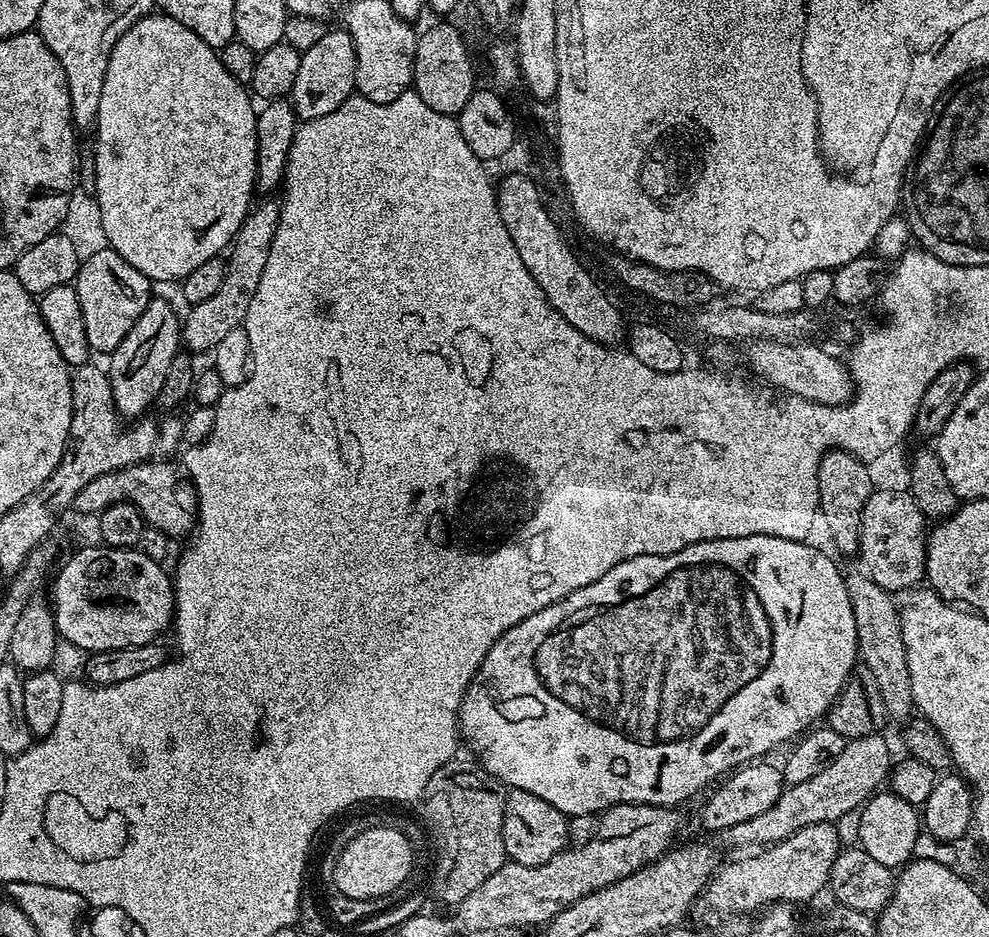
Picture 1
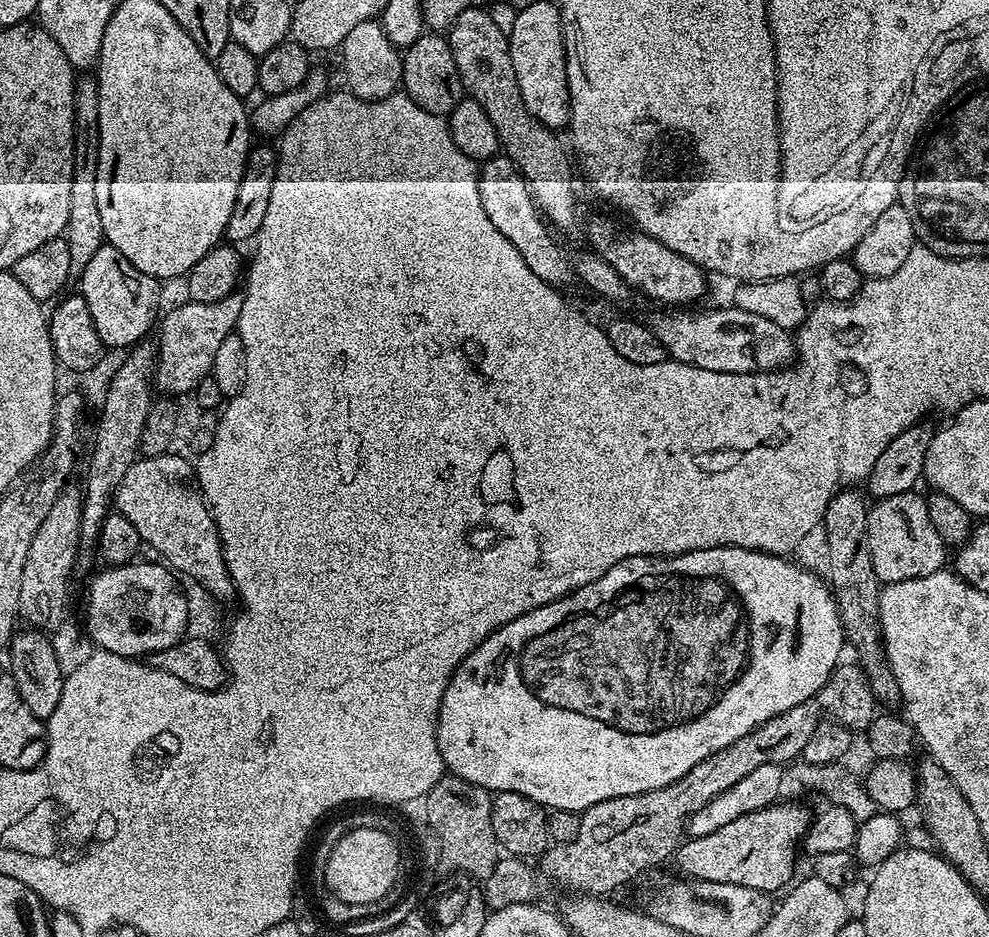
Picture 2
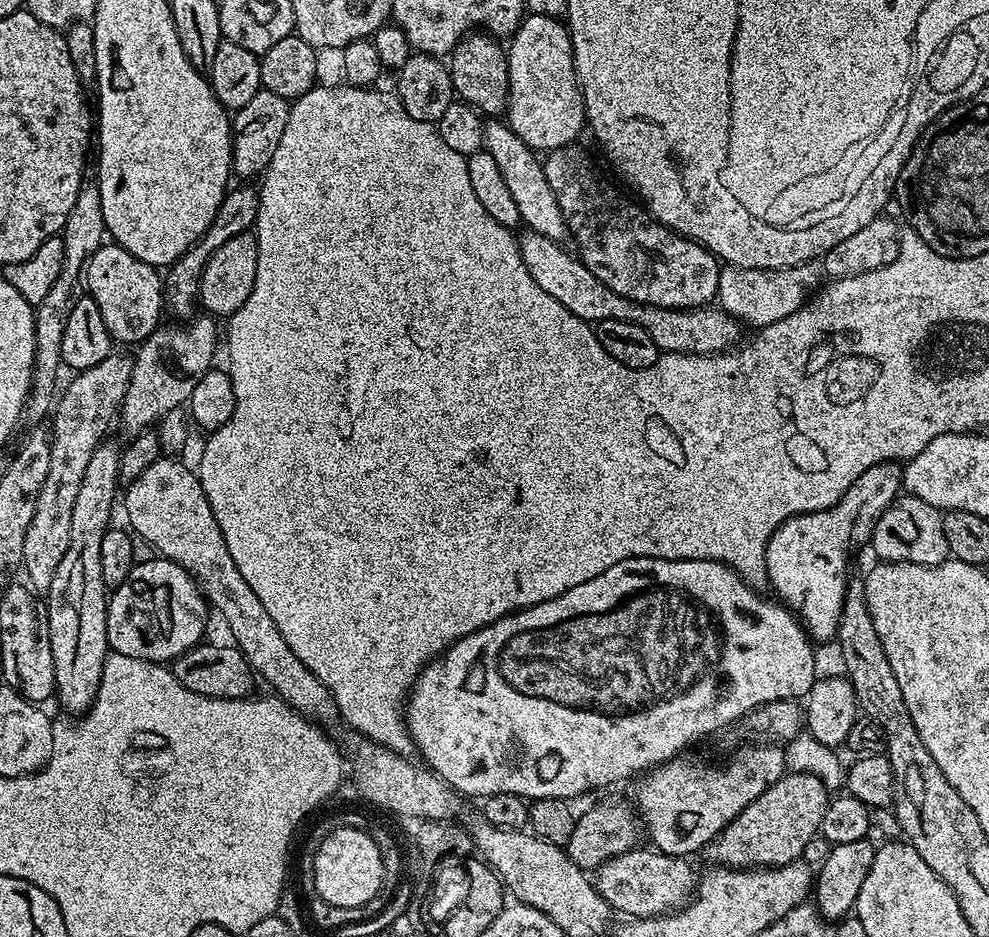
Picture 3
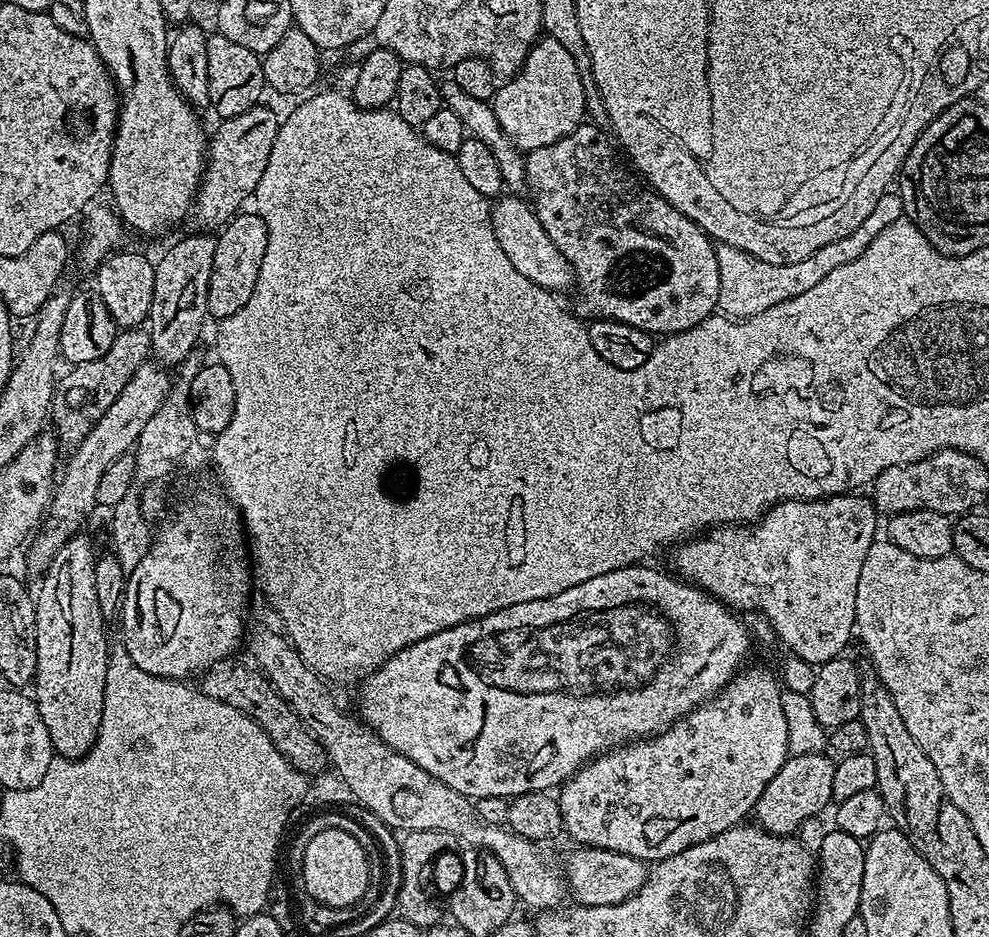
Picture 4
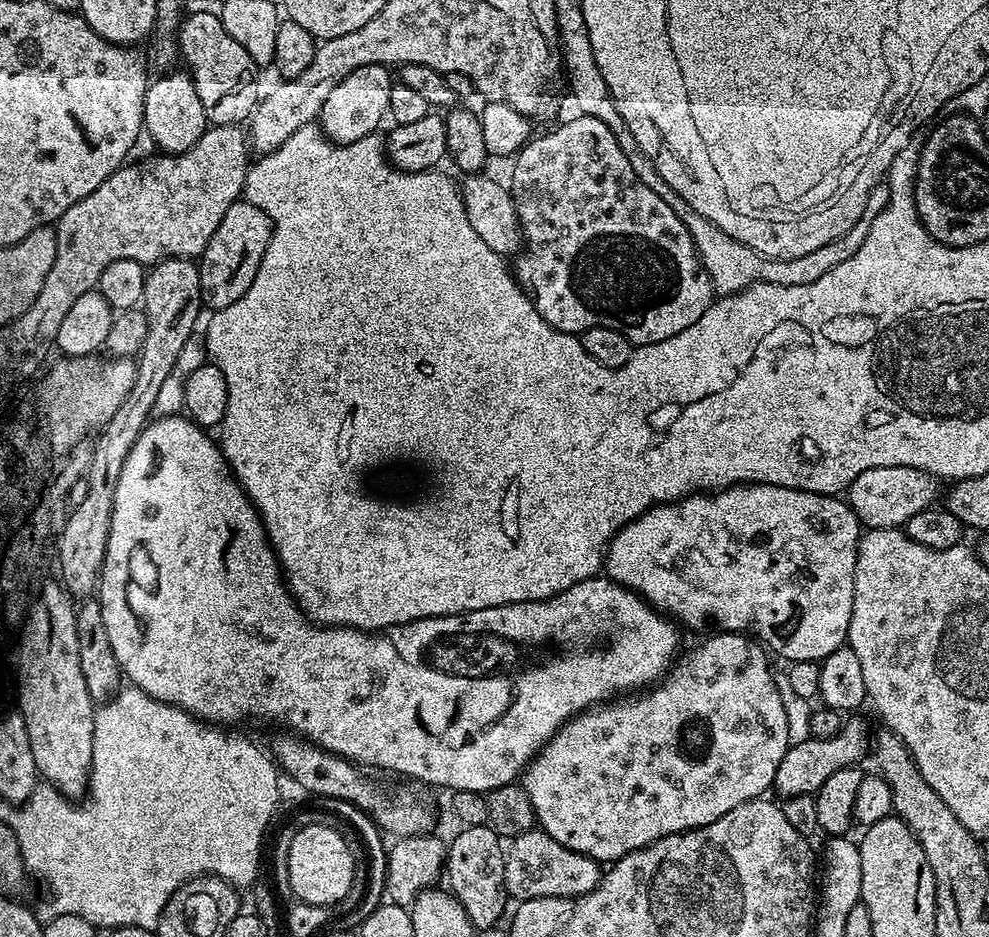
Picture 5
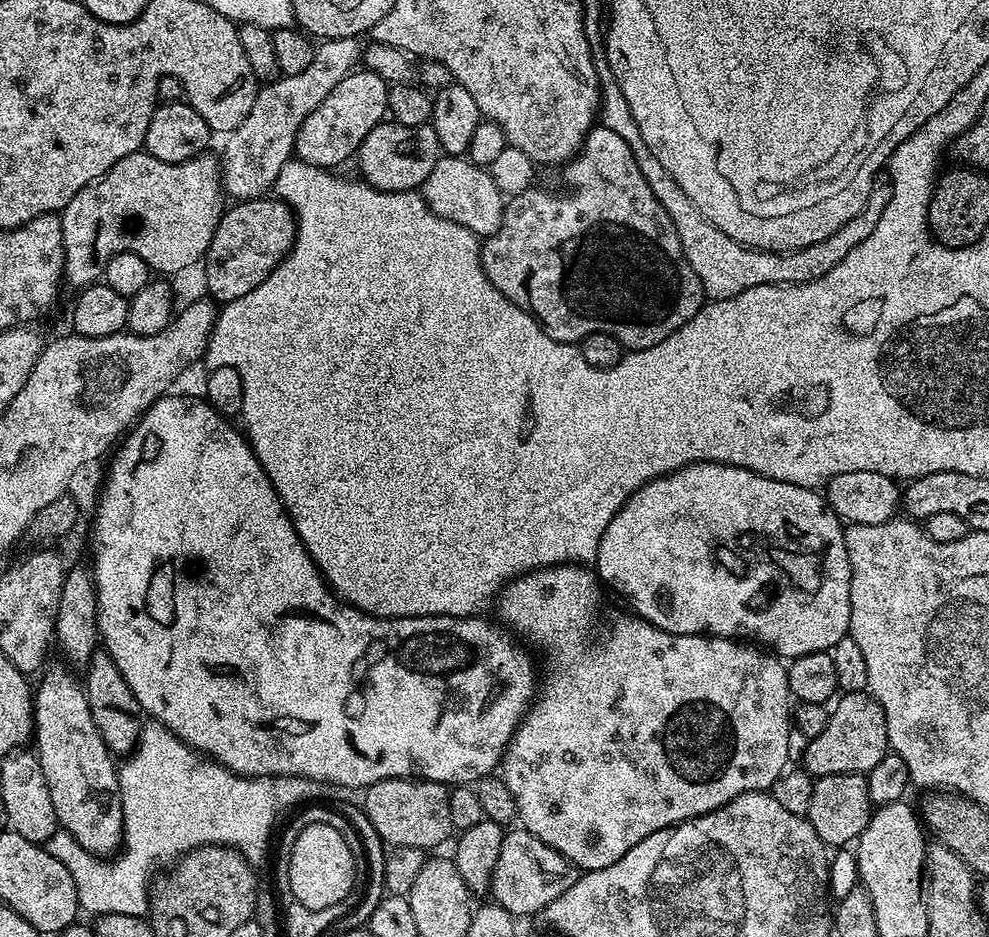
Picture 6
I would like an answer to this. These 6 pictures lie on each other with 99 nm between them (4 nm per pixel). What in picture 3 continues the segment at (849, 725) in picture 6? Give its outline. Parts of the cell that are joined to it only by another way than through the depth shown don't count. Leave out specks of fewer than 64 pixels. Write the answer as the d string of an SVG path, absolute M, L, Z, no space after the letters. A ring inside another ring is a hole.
M788 772L770 790L762 790L734 822L708 843L706 855L720 866L771 866L797 863L810 840L818 836L830 791L814 774Z

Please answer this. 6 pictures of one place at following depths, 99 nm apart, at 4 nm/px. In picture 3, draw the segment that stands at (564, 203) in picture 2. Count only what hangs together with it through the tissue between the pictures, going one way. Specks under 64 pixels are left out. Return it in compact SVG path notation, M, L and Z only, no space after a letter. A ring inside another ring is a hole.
M471 32L456 44L450 54L449 72L453 93L486 116L501 115L508 105L509 68L508 58L501 43L485 32Z

